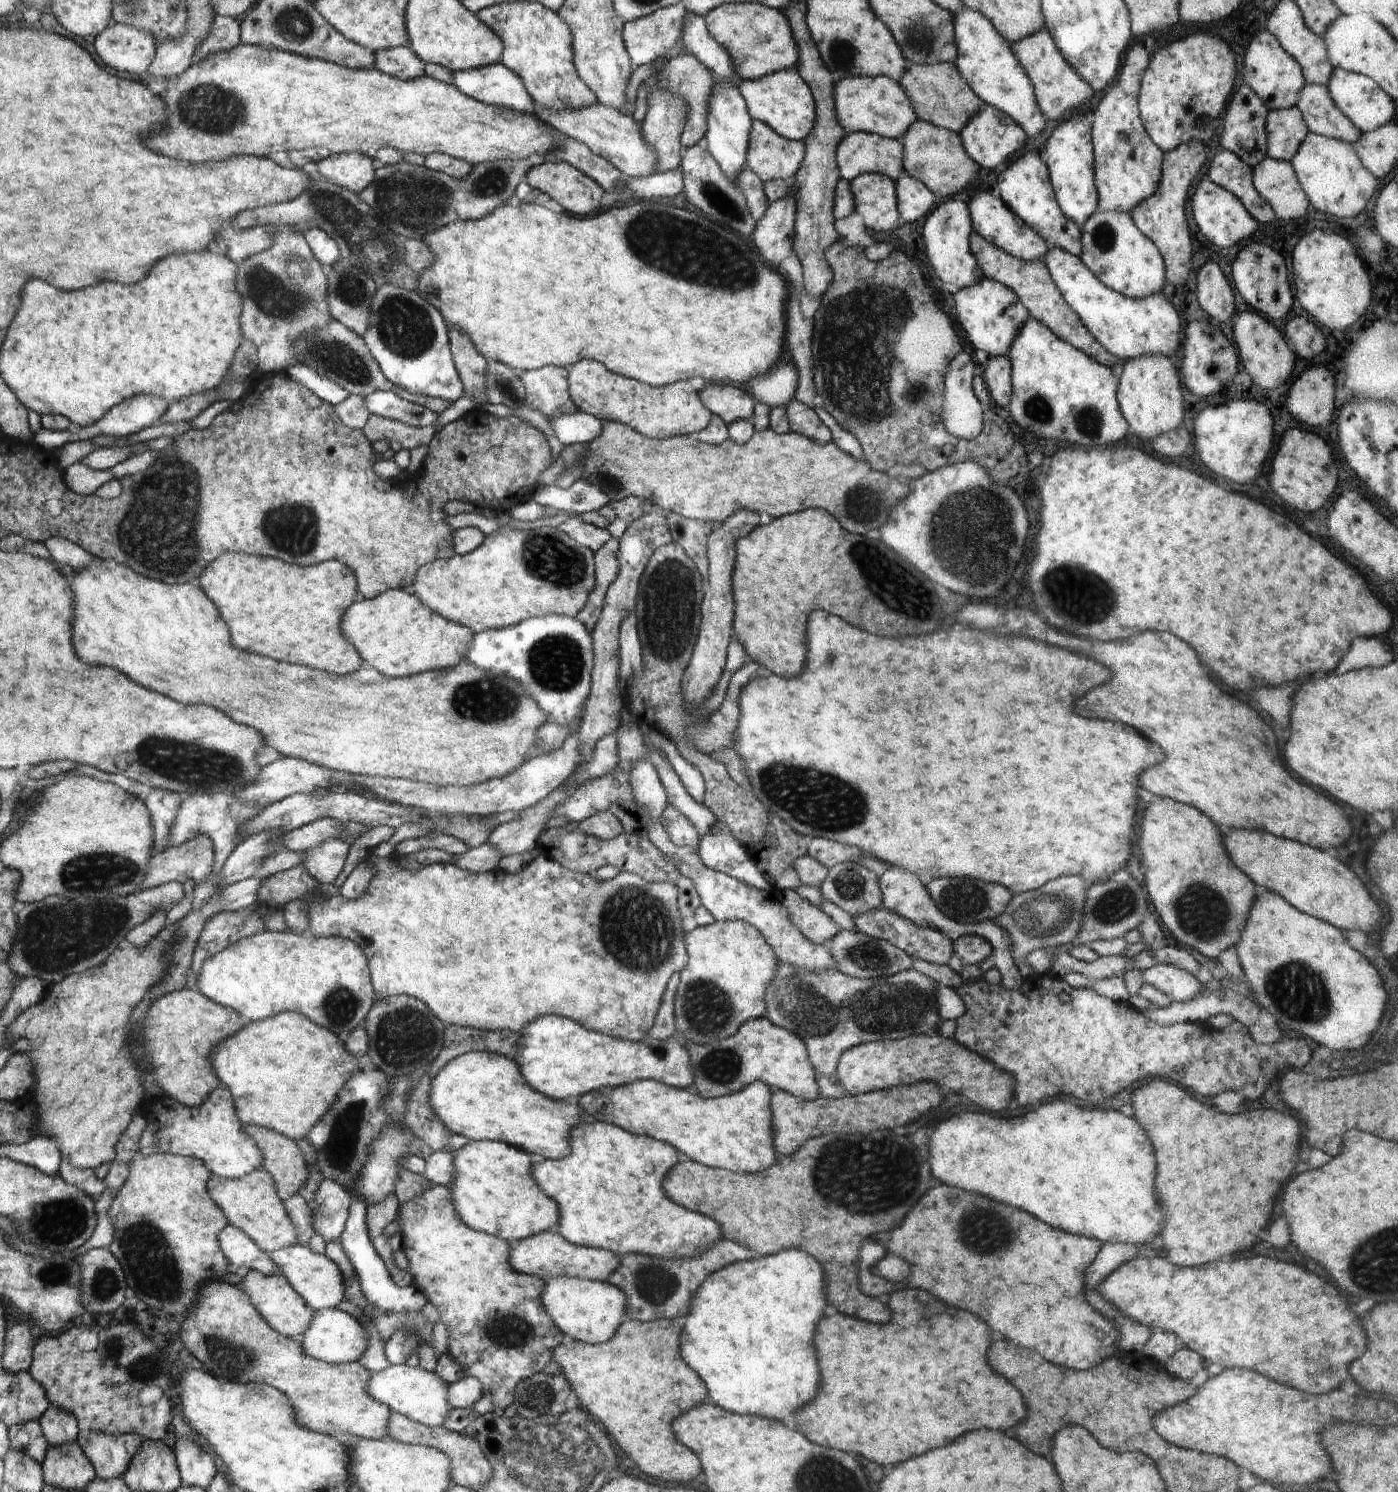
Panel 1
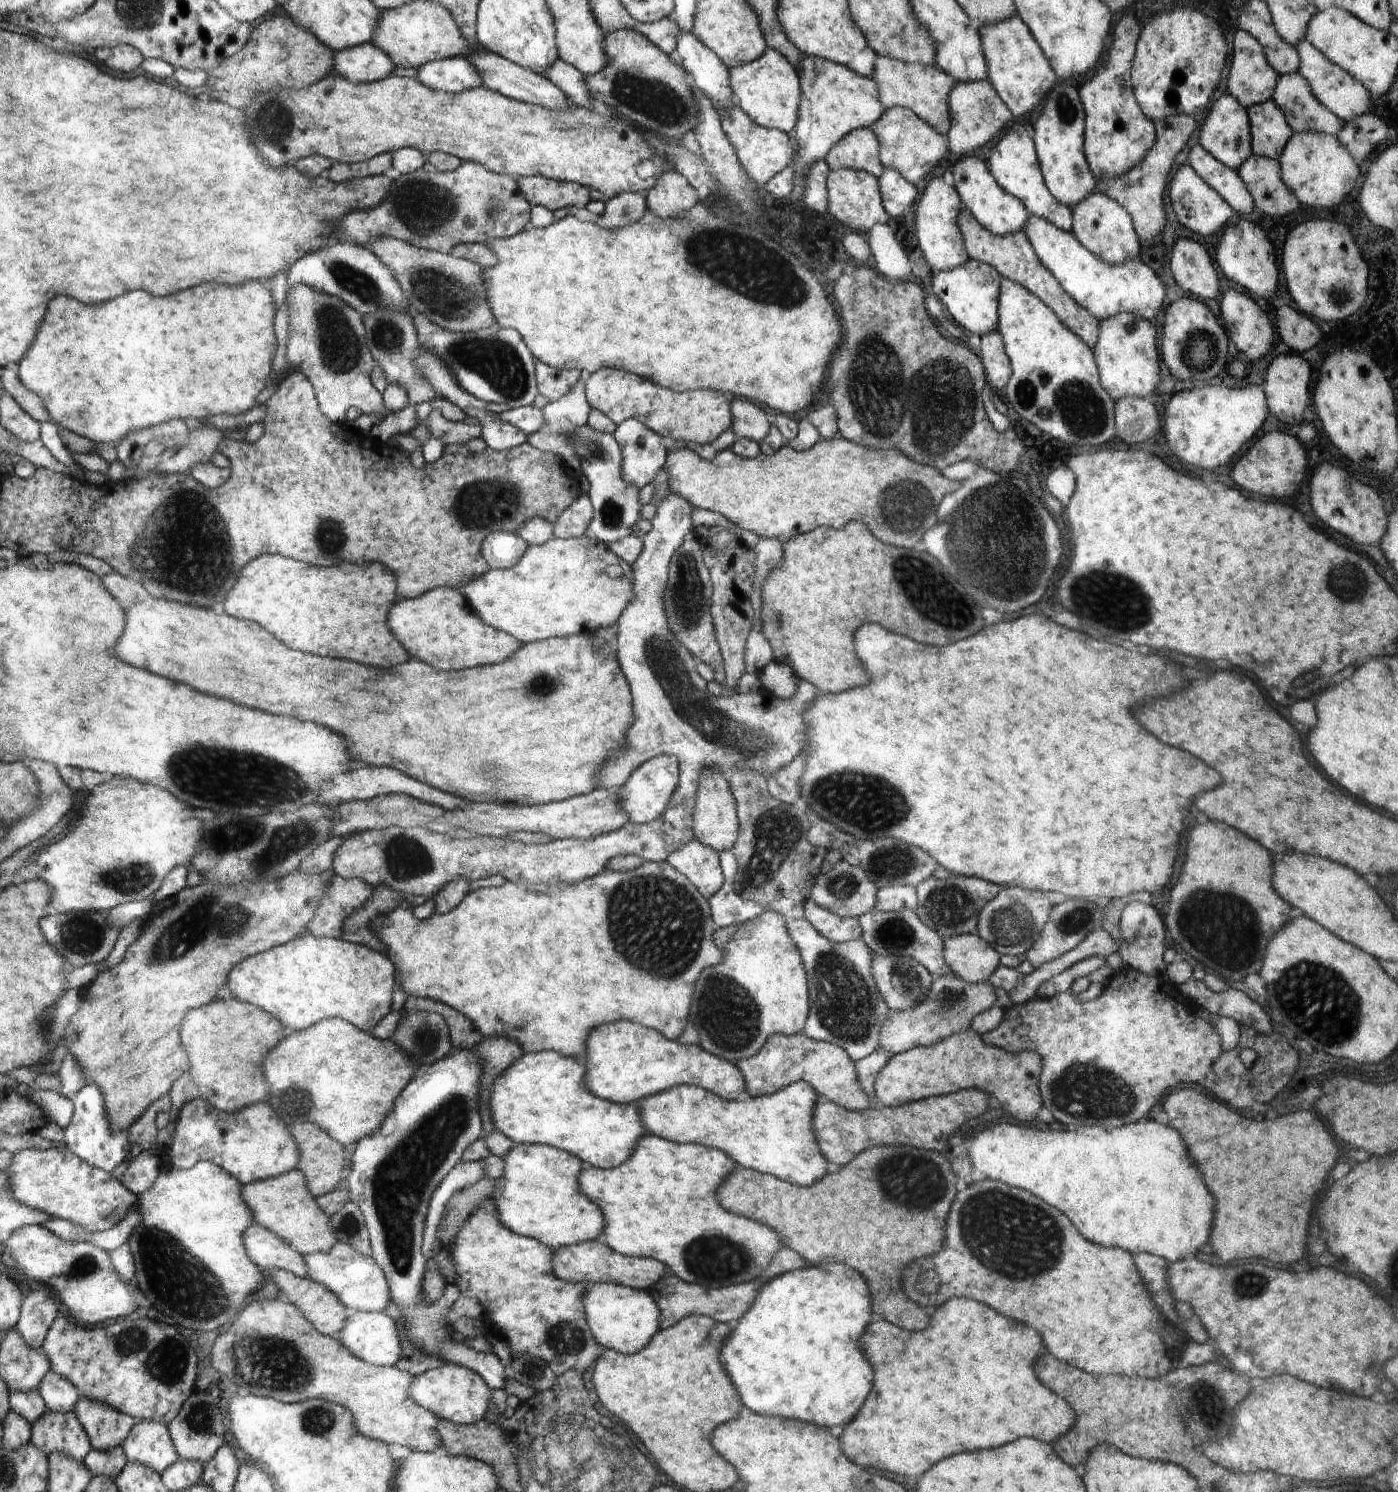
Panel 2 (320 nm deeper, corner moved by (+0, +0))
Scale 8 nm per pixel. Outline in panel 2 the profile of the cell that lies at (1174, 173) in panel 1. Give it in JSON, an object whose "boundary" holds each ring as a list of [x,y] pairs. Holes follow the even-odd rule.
{"boundary":[[[1183,114],[1156,119],[1153,123],[1157,137],[1152,148],[1142,157],[1142,160],[1120,176],[1096,184],[1094,190],[1096,193],[1109,196],[1126,209],[1132,219],[1134,230],[1137,231],[1140,242],[1144,246],[1149,246],[1154,240],[1158,240],[1158,234],[1162,234],[1166,223],[1164,200],[1162,199],[1166,178],[1170,174],[1174,158],[1182,150],[1182,146],[1186,144],[1196,126],[1193,116]]]}

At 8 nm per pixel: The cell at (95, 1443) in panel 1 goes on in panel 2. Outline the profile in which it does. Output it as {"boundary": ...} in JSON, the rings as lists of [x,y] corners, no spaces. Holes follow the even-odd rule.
{"boundary":[[[79,1396],[73,1411],[89,1433],[92,1449],[105,1451],[121,1445],[136,1426],[134,1417],[128,1413],[90,1397]]]}

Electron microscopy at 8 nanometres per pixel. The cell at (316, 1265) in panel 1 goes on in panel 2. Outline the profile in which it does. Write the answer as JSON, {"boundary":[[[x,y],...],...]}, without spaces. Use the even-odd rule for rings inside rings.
{"boundary":[[[337,1241],[330,1252],[320,1251],[304,1257],[308,1264],[308,1277],[323,1284],[351,1311],[384,1313],[390,1302],[393,1301],[388,1277],[381,1265],[372,1256],[358,1252],[352,1245]]]}

